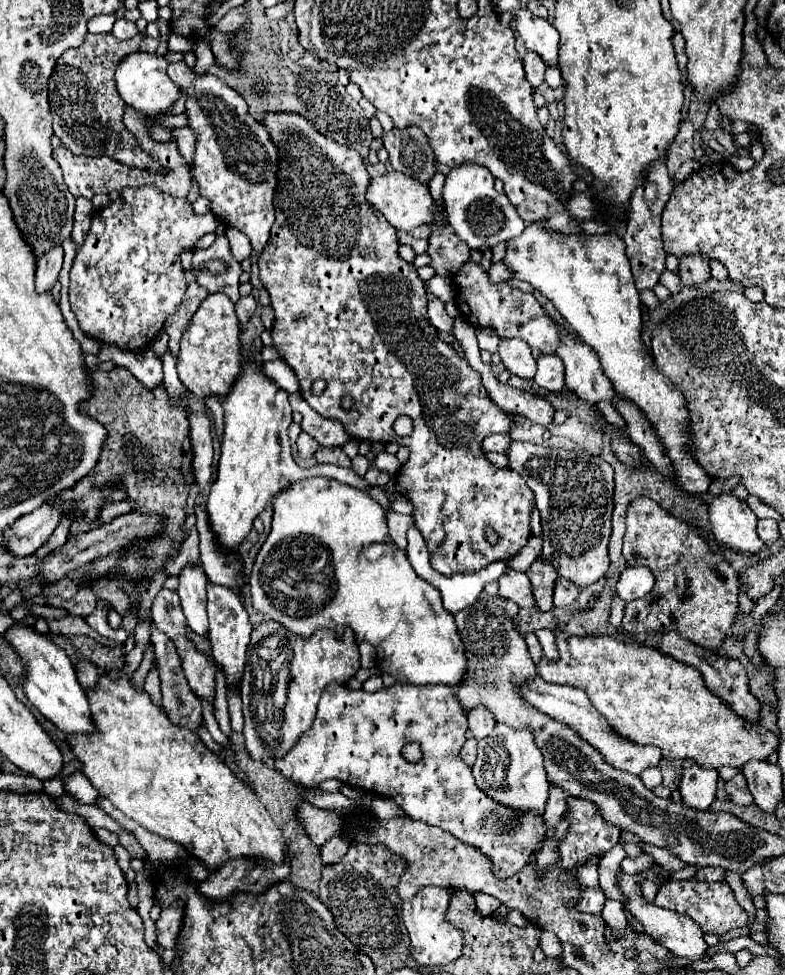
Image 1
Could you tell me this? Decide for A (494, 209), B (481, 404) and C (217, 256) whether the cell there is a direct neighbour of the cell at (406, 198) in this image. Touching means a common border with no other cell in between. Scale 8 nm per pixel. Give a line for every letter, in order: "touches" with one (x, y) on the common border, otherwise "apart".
A: touches (444, 208)
B: touches (377, 208)
C: apart

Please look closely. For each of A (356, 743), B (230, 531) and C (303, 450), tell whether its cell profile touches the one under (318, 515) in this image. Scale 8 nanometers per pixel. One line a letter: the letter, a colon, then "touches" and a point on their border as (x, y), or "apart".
A: touches (425, 684)
B: touches (318, 476)
C: apart

